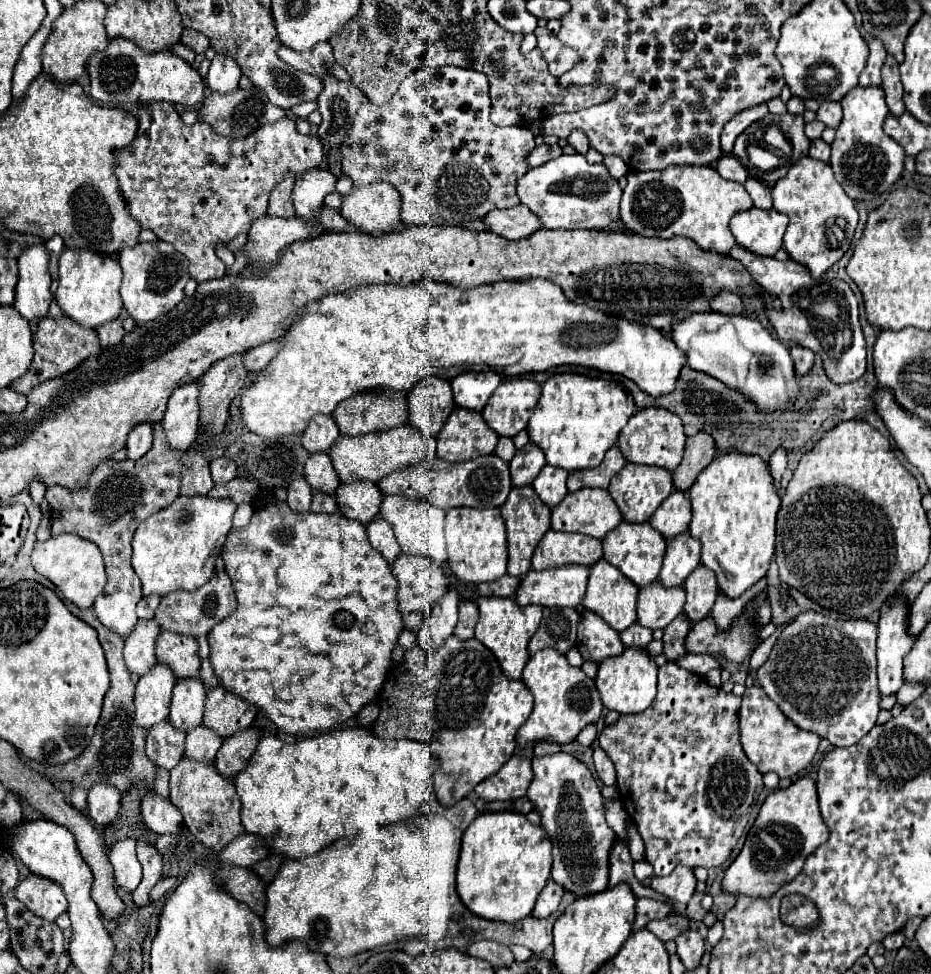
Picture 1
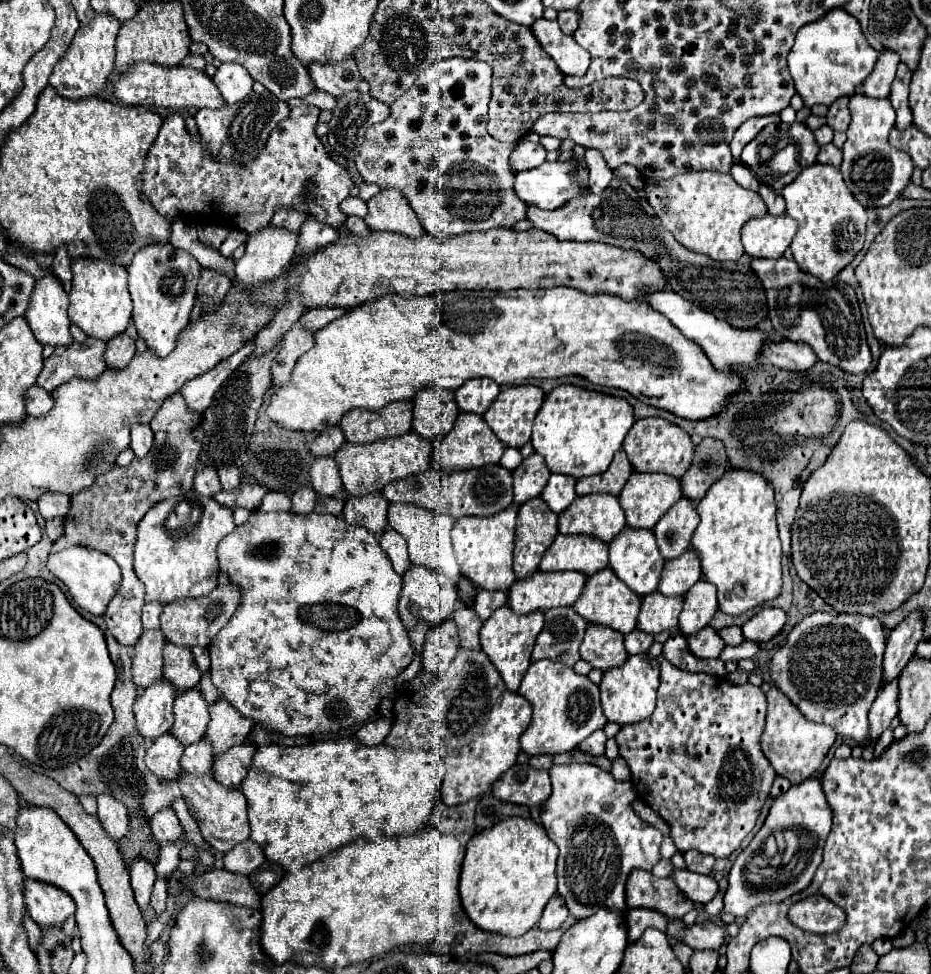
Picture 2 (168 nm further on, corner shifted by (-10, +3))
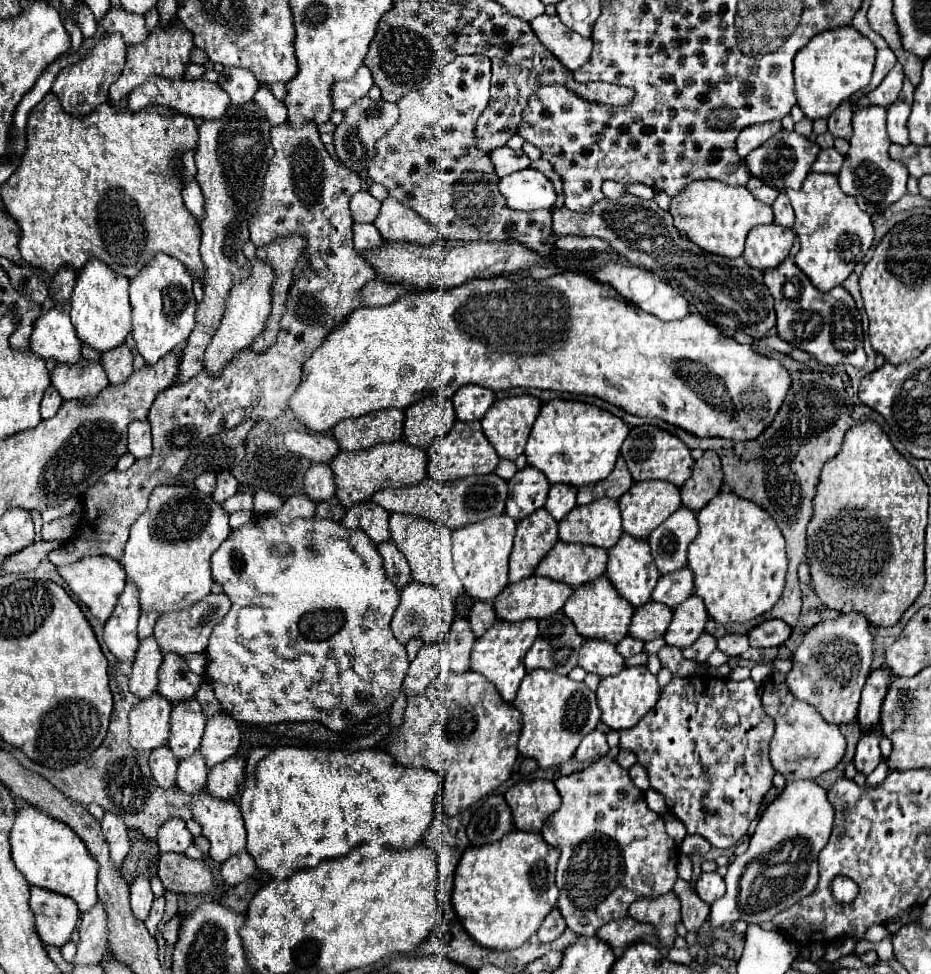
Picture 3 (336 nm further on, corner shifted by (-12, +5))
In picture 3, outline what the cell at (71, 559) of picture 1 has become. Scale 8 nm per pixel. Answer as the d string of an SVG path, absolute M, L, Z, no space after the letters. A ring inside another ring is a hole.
M86 556L74 564L66 564L58 568L60 576L64 578L64 582L70 586L70 590L88 606L88 610L92 612L94 618L100 620L100 624L106 624L106 620L110 618L118 596L124 590L124 568L120 562L108 558L108 556Z

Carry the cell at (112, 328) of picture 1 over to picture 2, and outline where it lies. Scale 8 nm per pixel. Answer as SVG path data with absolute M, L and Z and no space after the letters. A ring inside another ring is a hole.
M122 332L106 342L104 358L106 358L108 368L124 368L132 360L134 352L136 352L134 340L126 332Z

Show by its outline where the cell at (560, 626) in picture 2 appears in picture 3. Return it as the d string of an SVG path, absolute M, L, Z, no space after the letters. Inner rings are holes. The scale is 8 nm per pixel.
M558 612L540 622L538 638L528 650L524 666L528 672L544 668L566 676L576 666L582 644L584 638L578 638L572 620L564 612Z

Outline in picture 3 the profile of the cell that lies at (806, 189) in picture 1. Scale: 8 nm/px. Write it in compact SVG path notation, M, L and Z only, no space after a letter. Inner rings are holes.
M810 172L800 192L786 190L786 194L796 212L794 232L800 236L802 244L800 252L794 258L794 264L822 292L840 286L872 246L874 228L870 216L858 208L854 198L846 196L840 190L838 178L832 174Z

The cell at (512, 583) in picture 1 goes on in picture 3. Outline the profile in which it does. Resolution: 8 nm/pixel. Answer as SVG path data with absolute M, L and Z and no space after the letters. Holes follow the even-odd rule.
M476 602L470 612L470 618L468 618L476 638L480 638L492 626L494 620L496 620L496 614L492 610L492 604L484 604L484 602Z

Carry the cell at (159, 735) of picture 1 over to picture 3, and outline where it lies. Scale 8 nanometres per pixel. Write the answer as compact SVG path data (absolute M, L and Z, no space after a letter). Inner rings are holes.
M168 746L156 748L150 752L150 770L152 776L156 780L158 786L162 786L164 790L172 788L176 782L176 768L178 768L178 760L172 756Z

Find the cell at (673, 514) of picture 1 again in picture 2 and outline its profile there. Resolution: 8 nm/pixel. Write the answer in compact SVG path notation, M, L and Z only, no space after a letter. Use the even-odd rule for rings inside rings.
M680 498L654 526L656 542L666 560L678 558L686 548L690 548L692 532L696 530L700 516L696 504L688 498Z

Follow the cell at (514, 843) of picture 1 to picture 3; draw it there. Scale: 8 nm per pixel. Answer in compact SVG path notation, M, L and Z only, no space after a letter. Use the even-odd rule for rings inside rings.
M512 830L502 840L486 844L482 848L468 848L456 868L454 888L452 888L452 906L462 922L464 930L470 938L488 950L514 950L520 948L532 934L542 926L544 918L556 908L558 901L558 887L554 882L558 850L550 848L540 834L536 832L520 832Z

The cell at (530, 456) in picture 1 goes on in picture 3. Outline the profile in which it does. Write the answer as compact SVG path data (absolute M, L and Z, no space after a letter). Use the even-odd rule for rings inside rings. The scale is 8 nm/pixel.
M524 468L508 480L508 500L506 500L506 514L514 520L522 520L534 510L542 508L548 496L550 484L546 482L544 474L534 468Z

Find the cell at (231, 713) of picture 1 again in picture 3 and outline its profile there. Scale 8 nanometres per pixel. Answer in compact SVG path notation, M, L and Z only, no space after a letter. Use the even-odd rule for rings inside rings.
M218 712L212 718L208 718L200 744L200 754L206 758L208 768L234 756L238 746L240 746L240 728L230 714L226 716L224 712Z

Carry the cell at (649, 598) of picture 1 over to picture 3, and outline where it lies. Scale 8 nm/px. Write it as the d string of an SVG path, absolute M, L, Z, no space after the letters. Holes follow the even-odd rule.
M646 602L644 606L634 610L630 628L628 628L628 636L632 638L640 638L642 642L650 642L656 640L660 636L664 636L668 624L672 618L672 610L664 604L658 602Z

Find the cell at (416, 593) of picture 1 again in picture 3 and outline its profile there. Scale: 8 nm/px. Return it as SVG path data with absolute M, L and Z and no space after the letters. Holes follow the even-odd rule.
M410 582L402 588L400 606L392 618L392 632L400 644L406 644L412 638L420 638L424 644L440 644L448 638L450 626L454 622L454 600L448 592L438 592L434 586L424 586L418 582Z

